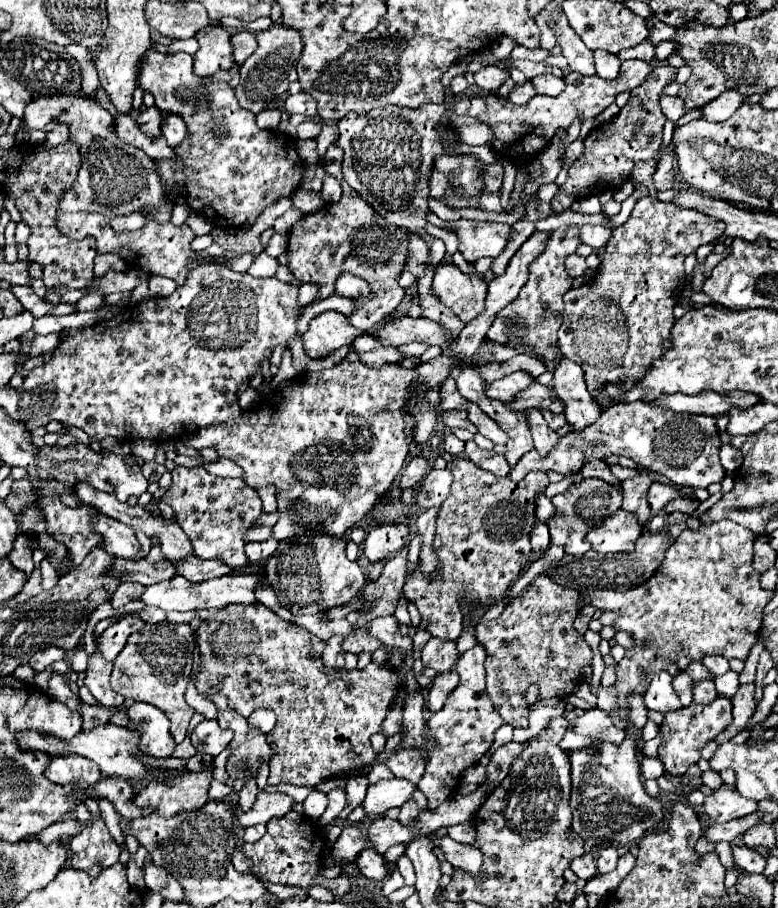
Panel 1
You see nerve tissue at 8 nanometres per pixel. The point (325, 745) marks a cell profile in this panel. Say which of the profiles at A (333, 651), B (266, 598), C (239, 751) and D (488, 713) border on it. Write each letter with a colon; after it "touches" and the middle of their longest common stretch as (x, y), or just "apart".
A: touches (335, 670)
B: touches (275, 613)
C: touches (227, 702)
D: touches (424, 767)

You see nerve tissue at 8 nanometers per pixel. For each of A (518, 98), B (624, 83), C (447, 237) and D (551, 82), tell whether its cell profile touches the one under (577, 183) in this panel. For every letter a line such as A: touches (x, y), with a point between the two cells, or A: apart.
A: apart
B: touches (642, 81)
C: apart
D: apart

